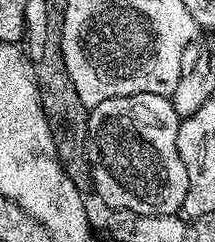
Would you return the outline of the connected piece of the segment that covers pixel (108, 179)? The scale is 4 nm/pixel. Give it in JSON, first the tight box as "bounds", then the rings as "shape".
{"bounds":[87,94,187,214],"shape":[[[131,94],[123,98],[107,98],[107,102],[99,102],[92,105],[89,114],[89,138],[87,147],[89,149],[89,165],[93,175],[93,192],[103,203],[106,209],[112,210],[122,208],[123,210],[135,210],[135,214],[177,214],[181,212],[183,202],[187,198],[187,166],[183,166],[183,158],[179,158],[179,146],[177,135],[182,117],[175,114],[175,106],[172,99],[159,94]]]}

